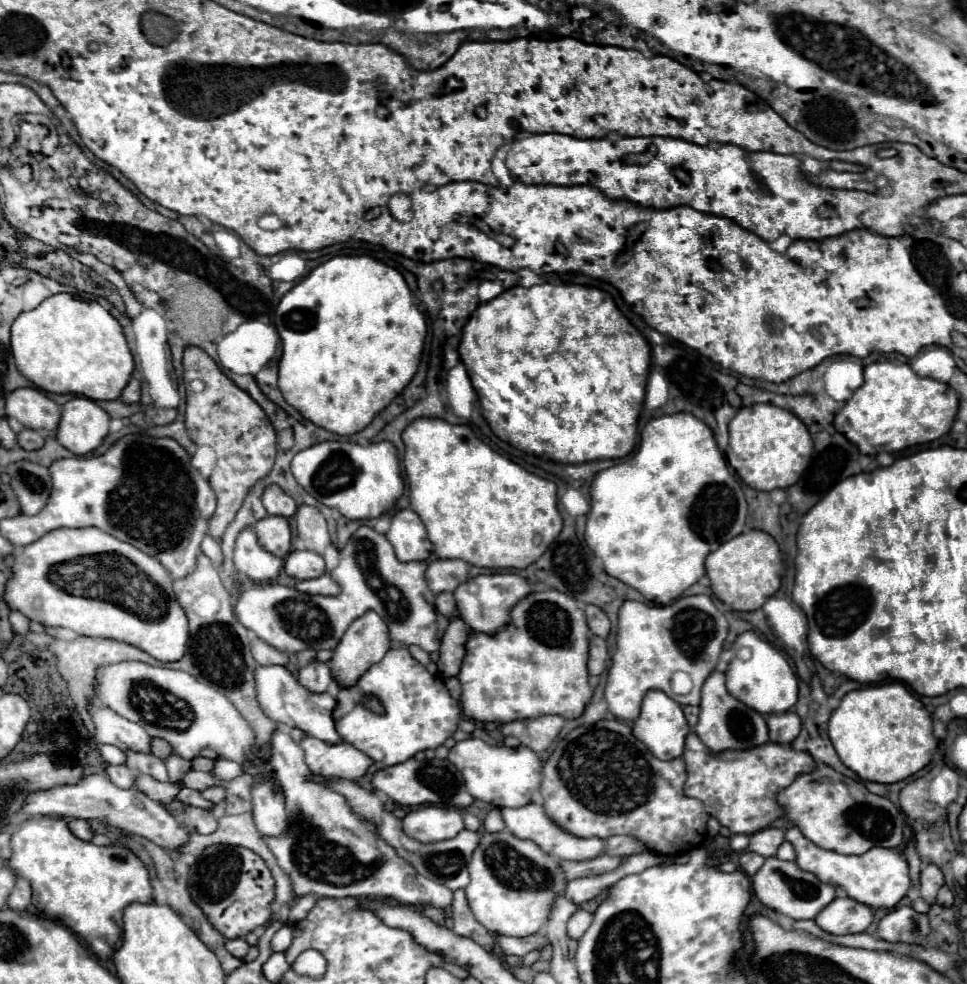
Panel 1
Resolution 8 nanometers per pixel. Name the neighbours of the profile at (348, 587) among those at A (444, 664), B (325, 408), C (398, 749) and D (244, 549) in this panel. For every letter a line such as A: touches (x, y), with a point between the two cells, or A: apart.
A: touches (443, 634)
B: apart
C: touches (403, 645)
D: touches (256, 581)

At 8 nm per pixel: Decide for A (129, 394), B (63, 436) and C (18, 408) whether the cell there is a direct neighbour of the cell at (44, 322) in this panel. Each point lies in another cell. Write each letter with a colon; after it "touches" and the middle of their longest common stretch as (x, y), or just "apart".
A: touches (125, 386)
B: touches (87, 397)
C: touches (39, 388)

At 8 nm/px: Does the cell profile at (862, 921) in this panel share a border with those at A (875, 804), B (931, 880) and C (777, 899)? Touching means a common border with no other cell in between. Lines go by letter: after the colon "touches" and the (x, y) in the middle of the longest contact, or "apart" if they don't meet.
A: apart
B: apart
C: touches (825, 907)

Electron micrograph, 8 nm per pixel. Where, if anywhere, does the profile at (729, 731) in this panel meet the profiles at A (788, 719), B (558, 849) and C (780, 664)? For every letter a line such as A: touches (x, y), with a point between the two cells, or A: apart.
A: touches (767, 728)
B: apart
C: touches (739, 698)

